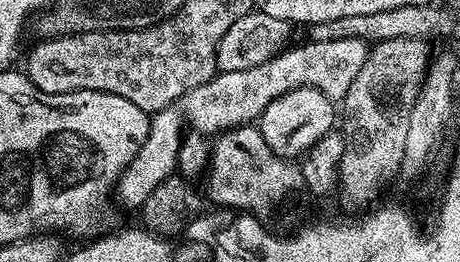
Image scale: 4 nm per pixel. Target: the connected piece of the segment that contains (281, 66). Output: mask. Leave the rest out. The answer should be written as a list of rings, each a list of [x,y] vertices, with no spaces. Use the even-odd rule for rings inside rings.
[[[351,38],[322,43],[306,41],[304,45],[290,45],[271,60],[255,64],[255,68],[243,68],[243,72],[219,72],[207,80],[207,84],[191,88],[191,92],[184,94],[179,101],[158,110],[149,119],[147,140],[143,140],[139,152],[135,152],[131,164],[127,164],[117,179],[115,198],[127,209],[136,211],[147,200],[147,196],[151,196],[152,190],[159,188],[159,184],[177,170],[177,153],[183,135],[181,125],[184,122],[190,122],[187,124],[192,129],[206,136],[216,136],[223,130],[260,119],[271,100],[303,86],[315,88],[334,100],[344,99],[347,88],[351,88],[351,80],[359,76],[359,68],[363,68],[365,57],[369,55],[367,42]]]

